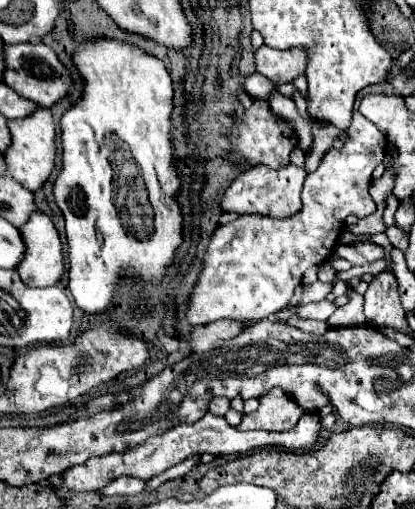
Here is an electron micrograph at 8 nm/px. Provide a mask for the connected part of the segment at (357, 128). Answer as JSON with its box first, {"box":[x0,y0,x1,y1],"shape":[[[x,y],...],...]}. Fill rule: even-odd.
{"box":[185,112,387,324],"shape":[[[359,112],[347,130],[347,142],[341,148],[331,148],[323,156],[319,168],[311,172],[303,186],[303,208],[291,218],[239,216],[237,220],[219,226],[203,256],[201,274],[187,302],[185,318],[189,324],[209,324],[215,320],[237,320],[251,324],[265,320],[285,308],[295,286],[309,266],[323,264],[337,246],[339,232],[349,214],[365,218],[375,212],[375,202],[369,194],[371,172],[383,162],[387,140]]]}

